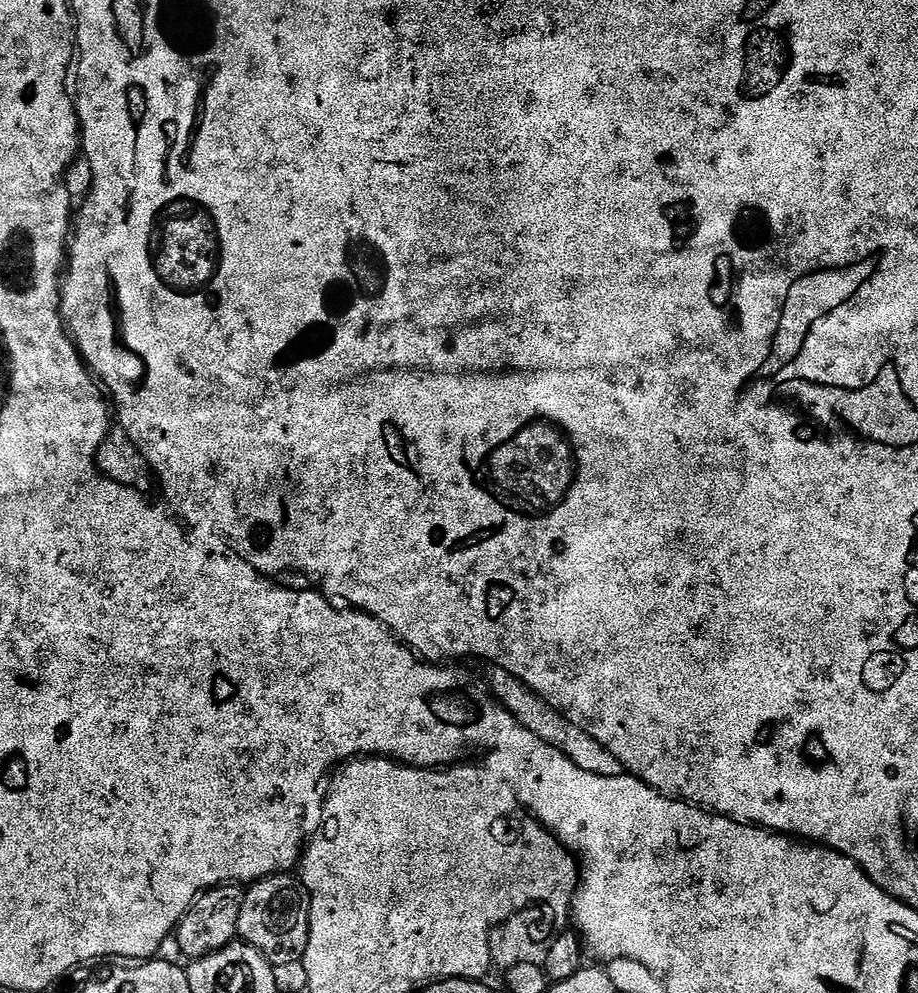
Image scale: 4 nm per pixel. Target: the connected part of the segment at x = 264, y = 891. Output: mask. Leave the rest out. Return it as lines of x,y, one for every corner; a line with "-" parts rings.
281,874
279,876
267,876
265,880
255,881
245,891
244,898
240,901
240,913
238,914
239,939
243,943
254,946
254,950
262,953
271,962
273,968
301,962
306,954
306,942
308,941
308,909
301,889
297,887
294,880
294,885
292,885
291,879
293,880
291,875

